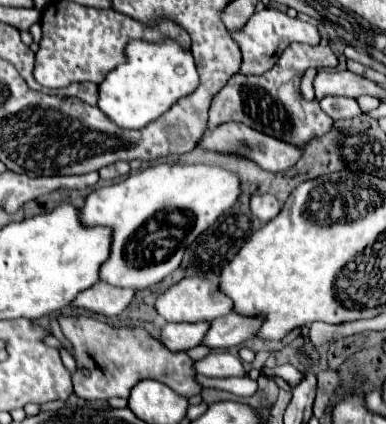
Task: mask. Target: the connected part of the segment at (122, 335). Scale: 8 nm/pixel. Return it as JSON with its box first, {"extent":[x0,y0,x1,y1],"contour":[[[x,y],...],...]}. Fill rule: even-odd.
{"extent":[57,315,201,399],"contour":[[[59,315],[57,317],[65,339],[73,345],[77,355],[77,371],[73,373],[73,391],[81,399],[127,399],[139,379],[157,379],[183,397],[201,393],[201,385],[195,381],[193,359],[187,353],[171,353],[157,337],[143,327],[113,327],[87,315]],[[83,371],[89,371],[85,375]]]}

